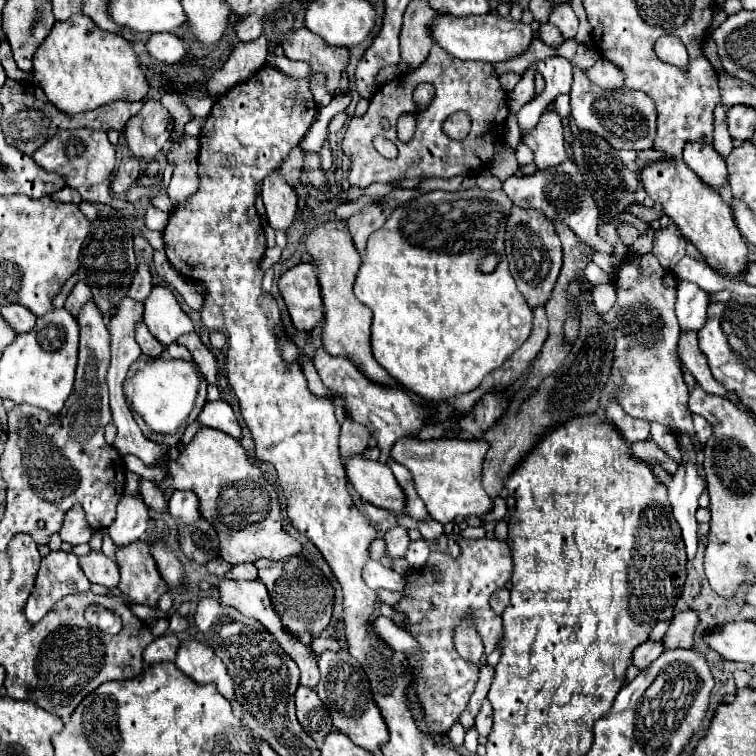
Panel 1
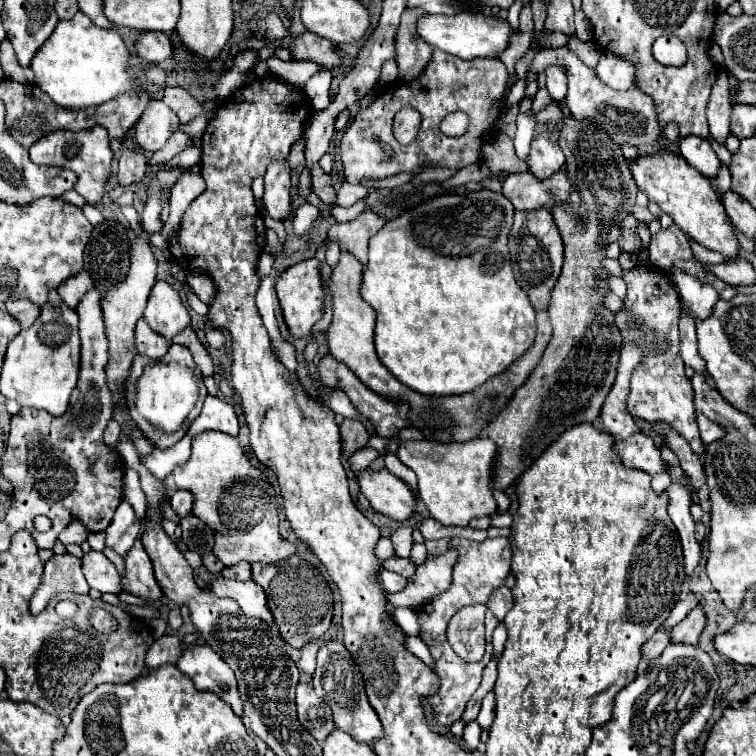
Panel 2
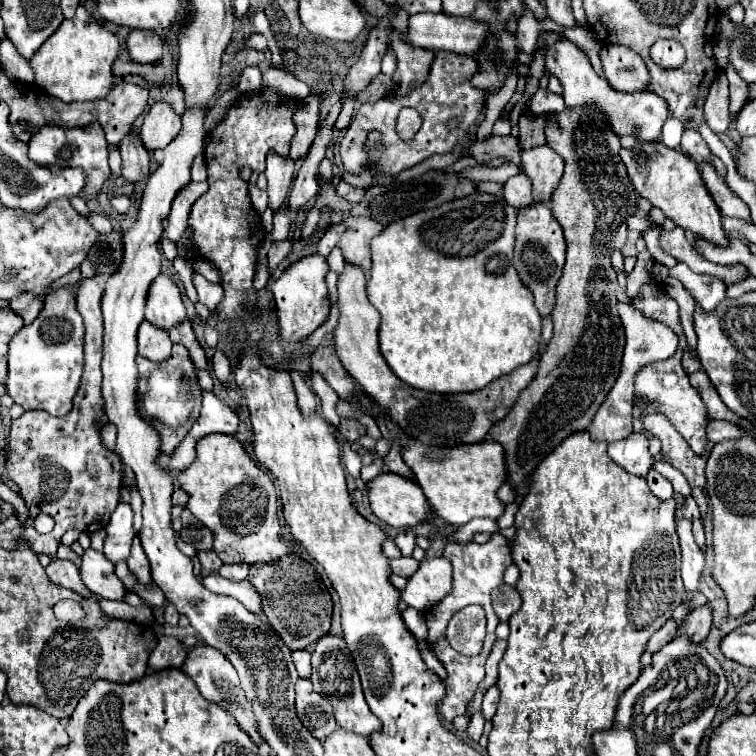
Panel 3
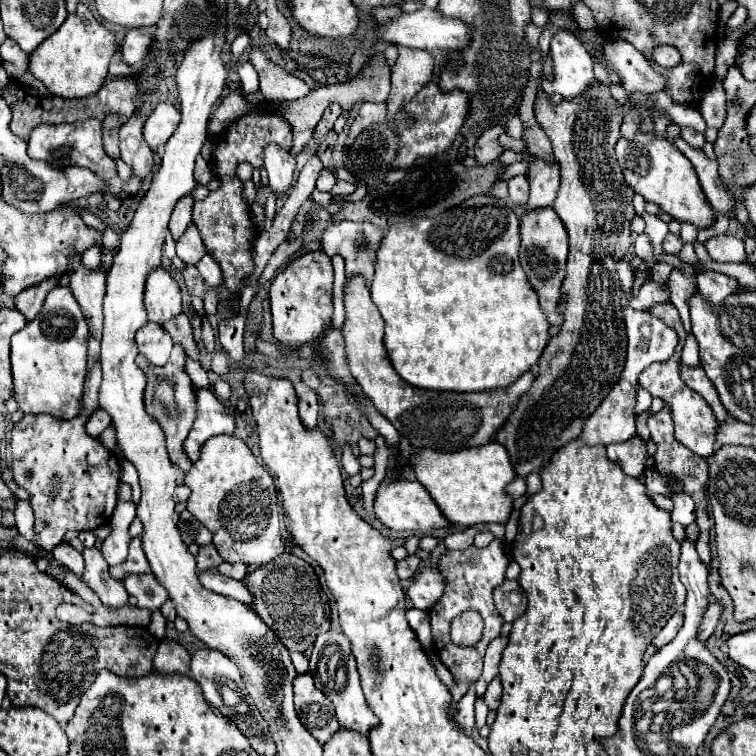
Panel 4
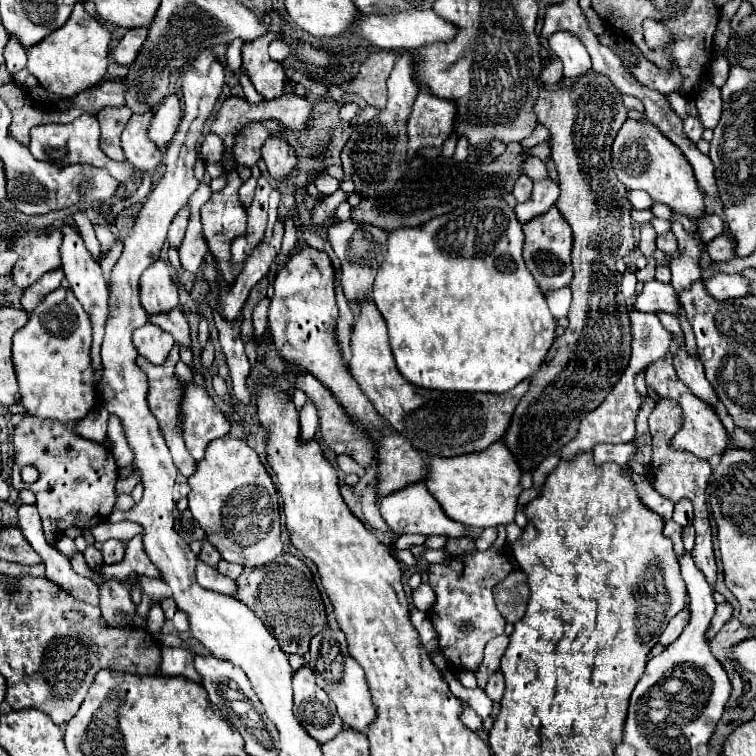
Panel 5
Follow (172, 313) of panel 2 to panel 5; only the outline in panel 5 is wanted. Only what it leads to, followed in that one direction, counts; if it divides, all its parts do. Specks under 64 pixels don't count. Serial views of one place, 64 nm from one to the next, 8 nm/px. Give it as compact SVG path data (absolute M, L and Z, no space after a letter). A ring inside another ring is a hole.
M158 258L140 276L140 302L148 314L168 312L178 306L178 288L172 280L168 262Z

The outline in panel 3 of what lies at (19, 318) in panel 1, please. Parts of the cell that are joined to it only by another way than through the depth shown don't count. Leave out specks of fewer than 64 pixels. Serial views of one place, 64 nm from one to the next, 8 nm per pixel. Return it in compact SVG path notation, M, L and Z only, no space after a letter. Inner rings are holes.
M22 292L10 300L10 308L24 318L24 324L32 324L44 306L44 296L46 296L44 292L42 294Z

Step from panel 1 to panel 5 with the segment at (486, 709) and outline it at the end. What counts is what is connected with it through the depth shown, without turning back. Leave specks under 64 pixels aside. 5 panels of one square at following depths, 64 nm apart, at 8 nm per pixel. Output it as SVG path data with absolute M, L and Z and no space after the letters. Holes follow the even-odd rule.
M496 670L490 678L488 678L488 684L486 684L486 694L494 700L494 702L500 702L502 700L502 694L504 694L504 676L500 670Z

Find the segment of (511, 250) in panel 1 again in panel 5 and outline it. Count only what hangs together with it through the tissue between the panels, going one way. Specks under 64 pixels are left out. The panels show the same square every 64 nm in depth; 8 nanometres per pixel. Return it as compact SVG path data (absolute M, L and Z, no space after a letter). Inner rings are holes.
M552 206L544 216L538 216L534 220L530 220L528 224L524 224L524 236L526 236L526 244L524 244L526 268L532 270L532 276L540 284L542 292L568 286L572 282L572 272L574 272L572 258L570 258L572 228L568 226L568 222L560 214L560 210L556 206Z

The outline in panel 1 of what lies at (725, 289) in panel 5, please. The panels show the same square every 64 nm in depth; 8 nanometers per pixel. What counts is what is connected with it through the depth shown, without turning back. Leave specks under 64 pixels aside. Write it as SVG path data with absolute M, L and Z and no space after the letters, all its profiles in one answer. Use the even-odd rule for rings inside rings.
M678 280L678 298L676 298L676 316L680 328L702 328L706 322L706 310L710 304L710 294L696 286L694 282Z

